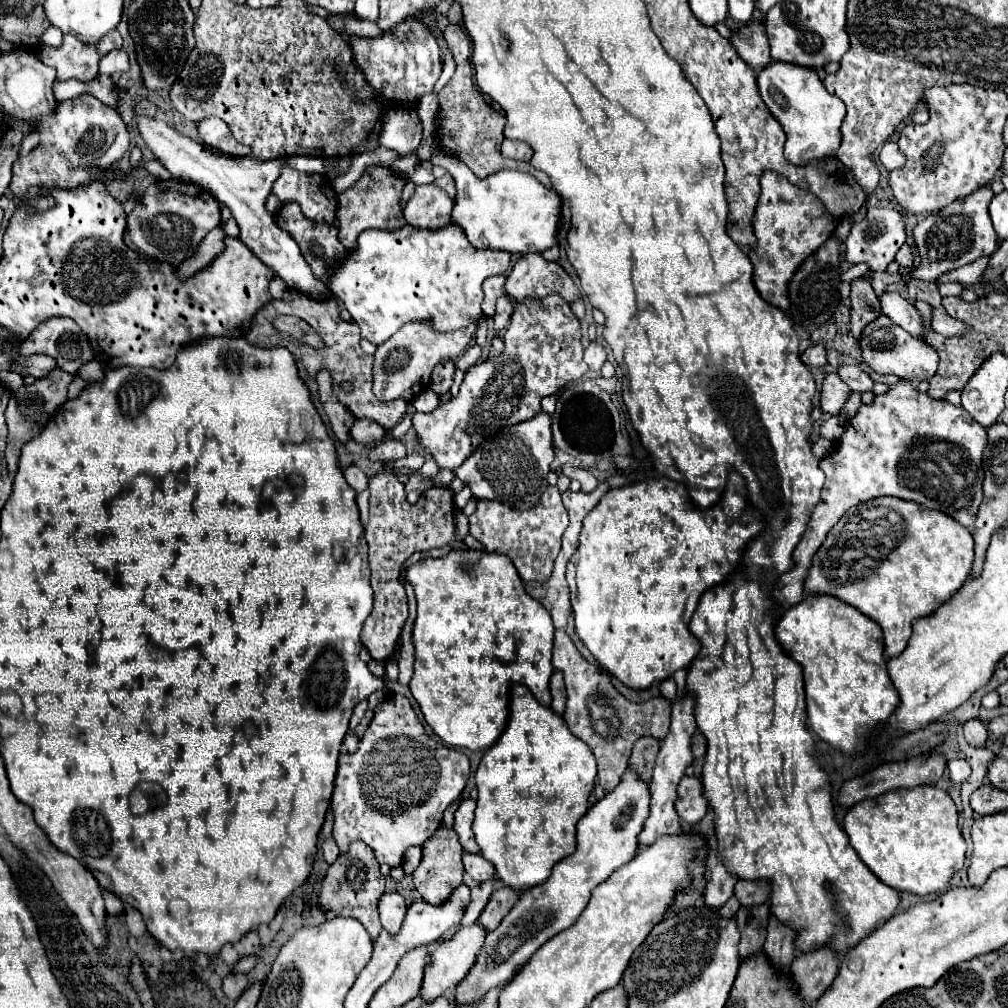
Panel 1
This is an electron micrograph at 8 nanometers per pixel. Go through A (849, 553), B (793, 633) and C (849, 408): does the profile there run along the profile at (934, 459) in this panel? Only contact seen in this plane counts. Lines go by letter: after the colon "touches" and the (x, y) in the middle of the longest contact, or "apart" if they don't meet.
A: touches (876, 498)
B: touches (791, 606)
C: touches (857, 412)

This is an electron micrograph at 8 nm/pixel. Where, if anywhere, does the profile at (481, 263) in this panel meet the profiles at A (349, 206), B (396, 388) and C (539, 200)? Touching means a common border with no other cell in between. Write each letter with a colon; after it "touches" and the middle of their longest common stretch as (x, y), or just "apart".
A: touches (374, 228)
B: touches (430, 325)
C: touches (473, 245)

